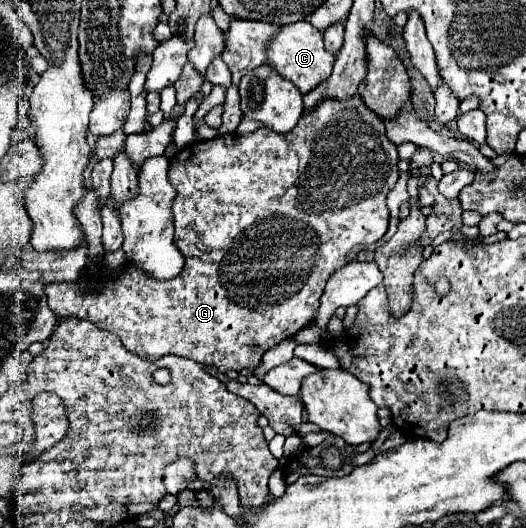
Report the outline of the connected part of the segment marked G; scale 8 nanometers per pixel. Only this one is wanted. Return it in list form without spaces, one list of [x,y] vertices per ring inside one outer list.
[[[359,97],[321,99],[311,109],[311,113],[305,113],[299,119],[299,123],[295,125],[295,129],[289,133],[275,133],[267,127],[261,127],[261,129],[247,133],[247,135],[227,133],[227,135],[219,135],[219,137],[209,139],[209,141],[191,143],[171,159],[171,167],[169,167],[171,185],[177,191],[177,197],[175,197],[173,207],[171,207],[173,217],[175,217],[175,245],[185,257],[185,267],[183,267],[181,275],[171,279],[171,281],[157,281],[155,283],[155,279],[149,279],[137,267],[133,267],[131,263],[125,263],[119,279],[109,279],[103,273],[101,265],[87,265],[83,275],[87,275],[89,279],[95,279],[95,281],[99,277],[99,289],[95,293],[83,293],[83,291],[79,291],[79,283],[47,285],[45,293],[49,299],[49,307],[57,317],[71,317],[73,315],[79,319],[87,319],[87,321],[95,323],[99,329],[105,329],[105,331],[119,335],[123,345],[129,351],[133,351],[145,359],[159,359],[159,357],[171,353],[177,357],[193,359],[197,363],[215,365],[219,369],[219,373],[225,373],[229,369],[235,369],[235,371],[253,369],[261,361],[261,351],[277,345],[283,339],[293,337],[303,327],[307,327],[315,321],[319,301],[321,301],[321,295],[325,291],[325,283],[329,281],[329,277],[337,269],[347,265],[349,251],[357,245],[375,245],[385,235],[387,225],[389,225],[389,211],[385,205],[385,197],[395,187],[395,183],[399,179],[397,163],[399,163],[397,145],[387,139],[381,117],[375,115]]]

